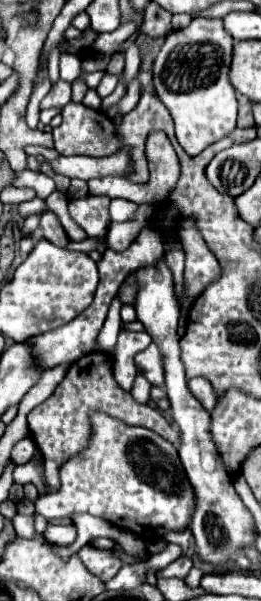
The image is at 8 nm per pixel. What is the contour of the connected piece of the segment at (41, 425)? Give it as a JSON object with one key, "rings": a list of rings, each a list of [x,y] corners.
{"rings":[[[93,352],[77,360],[63,382],[57,386],[51,398],[47,398],[43,404],[35,406],[31,414],[27,416],[29,420],[29,432],[35,444],[43,444],[43,458],[45,458],[45,476],[47,482],[55,482],[55,488],[59,488],[59,466],[81,452],[87,442],[89,442],[89,412],[91,410],[101,410],[113,418],[119,418],[131,426],[145,426],[155,430],[159,428],[159,434],[165,436],[169,442],[179,446],[179,434],[171,428],[165,418],[156,408],[147,404],[139,404],[133,400],[133,396],[125,390],[119,388],[119,384],[113,378],[113,368],[111,360],[103,352]]]}

